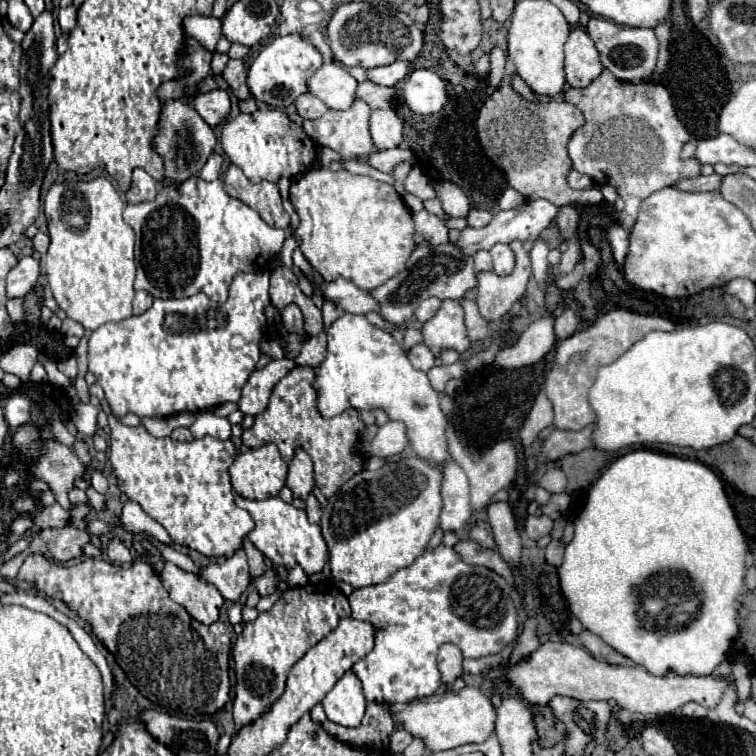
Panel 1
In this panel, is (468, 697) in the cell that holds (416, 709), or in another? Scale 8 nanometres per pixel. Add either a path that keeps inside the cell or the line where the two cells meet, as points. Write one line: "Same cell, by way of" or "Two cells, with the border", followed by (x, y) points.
Same cell, by way of (466, 699)

